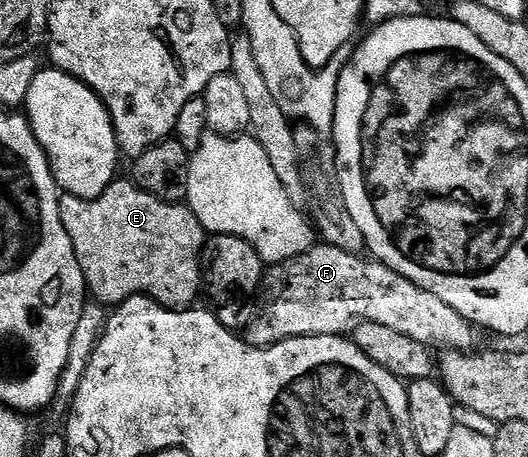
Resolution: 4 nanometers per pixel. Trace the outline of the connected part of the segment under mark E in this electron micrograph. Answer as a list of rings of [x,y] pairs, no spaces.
[[[134,181],[111,183],[101,196],[78,198],[64,193],[59,200],[61,224],[73,240],[73,252],[81,264],[81,272],[87,281],[88,291],[104,303],[118,304],[137,294],[146,294],[168,308],[187,308],[195,297],[201,294],[201,259],[203,247],[209,237],[202,223],[192,212],[190,206],[175,200],[160,198],[158,194],[143,189]]]

